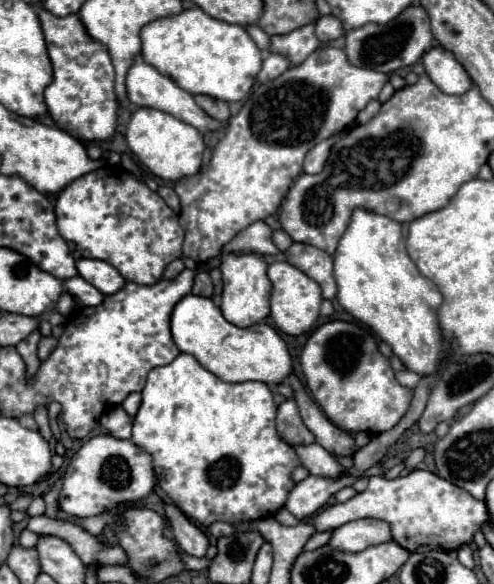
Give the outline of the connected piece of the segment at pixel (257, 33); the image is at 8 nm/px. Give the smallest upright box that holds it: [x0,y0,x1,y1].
[246,25,270,51]

